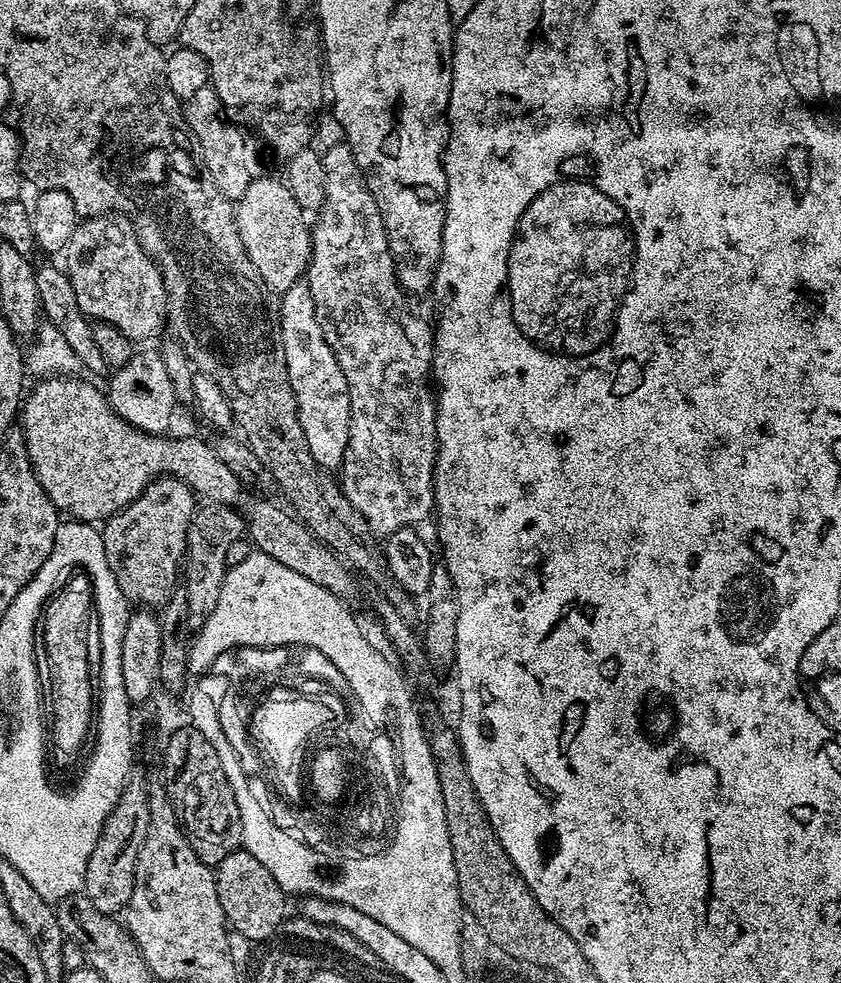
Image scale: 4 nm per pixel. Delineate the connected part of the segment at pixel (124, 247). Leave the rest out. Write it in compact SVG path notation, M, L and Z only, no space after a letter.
M116 214L93 216L77 223L66 249L66 271L78 294L78 306L93 321L109 324L133 342L159 330L170 316L160 268L144 253L133 225Z

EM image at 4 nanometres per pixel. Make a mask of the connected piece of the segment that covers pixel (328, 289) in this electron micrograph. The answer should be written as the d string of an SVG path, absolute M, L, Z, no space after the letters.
M346 142L332 144L328 149L323 149L322 159L326 170L326 198L323 206L320 207L318 215L315 217L315 220L317 219L316 224L314 220L310 228L312 234L312 260L308 264L306 281L314 298L316 316L321 324L322 334L325 336L330 350L337 356L342 373L346 376L346 381L349 382L350 398L352 399L349 444L348 449L345 451L344 462L338 471L338 483L343 488L346 498L350 498L350 502L358 510L358 514L362 514L362 518L366 518L372 533L378 538L387 538L393 536L400 528L420 526L420 523L427 516L429 519L434 512L436 495L432 489L432 475L436 469L436 406L433 397L428 397L427 392L428 380L430 384L430 373L433 371L434 328L429 321L427 324L426 321L419 320L412 313L411 306L408 305L407 298L409 299L409 297L406 295L405 289L401 288L400 280L396 277L396 263L390 254L386 226L382 222L378 202L374 202L374 198L370 194L368 184L364 181L364 175L360 172L358 162L352 153L352 148Z

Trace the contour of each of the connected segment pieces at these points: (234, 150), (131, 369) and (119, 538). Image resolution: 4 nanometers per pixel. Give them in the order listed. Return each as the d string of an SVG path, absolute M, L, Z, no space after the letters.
M211 86L198 90L198 94L194 94L194 98L186 101L183 110L190 130L202 150L206 170L210 174L214 186L218 186L218 190L222 190L222 194L227 200L233 202L240 200L242 194L246 194L246 186L250 186L250 182L256 179L261 168L259 162L256 161L255 154L252 153L251 146L248 145L247 138L244 137L247 135L242 131L240 125L234 123L228 116L221 93Z
M133 351L130 362L126 362L126 366L115 369L111 376L112 381L109 382L108 388L106 387L108 405L131 428L151 434L164 434L169 431L168 423L171 422L172 411L178 408L178 403L174 386L166 372L166 365L159 351Z
M162 476L148 484L137 500L103 521L106 562L129 605L157 606L173 599L185 563L188 528L197 509L197 497L183 480Z

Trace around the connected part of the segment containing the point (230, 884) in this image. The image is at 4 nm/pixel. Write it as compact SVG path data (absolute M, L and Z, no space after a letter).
M243 850L228 852L222 862L215 865L218 902L222 902L225 921L233 932L245 935L251 942L268 940L285 923L284 900L286 894L274 882L274 874L254 858L254 854Z

